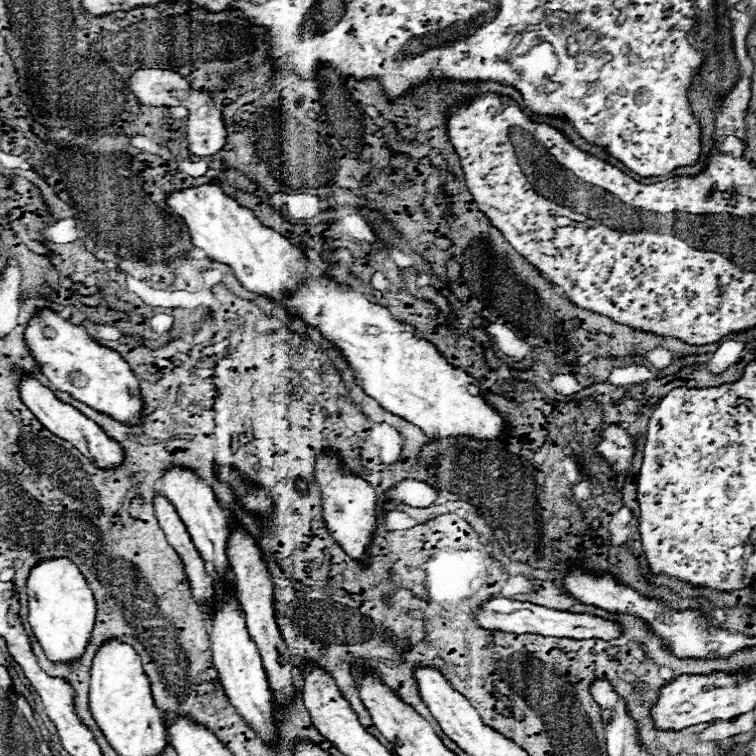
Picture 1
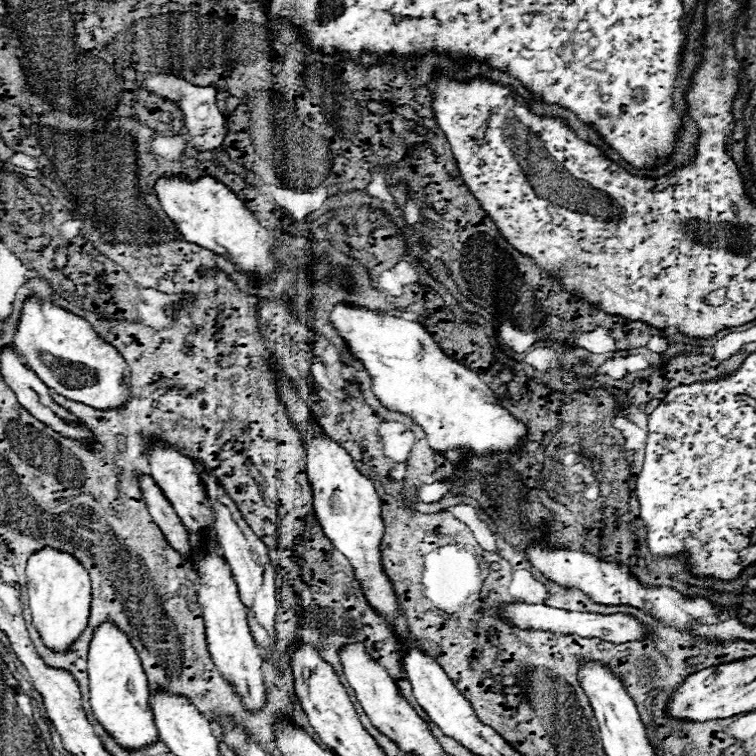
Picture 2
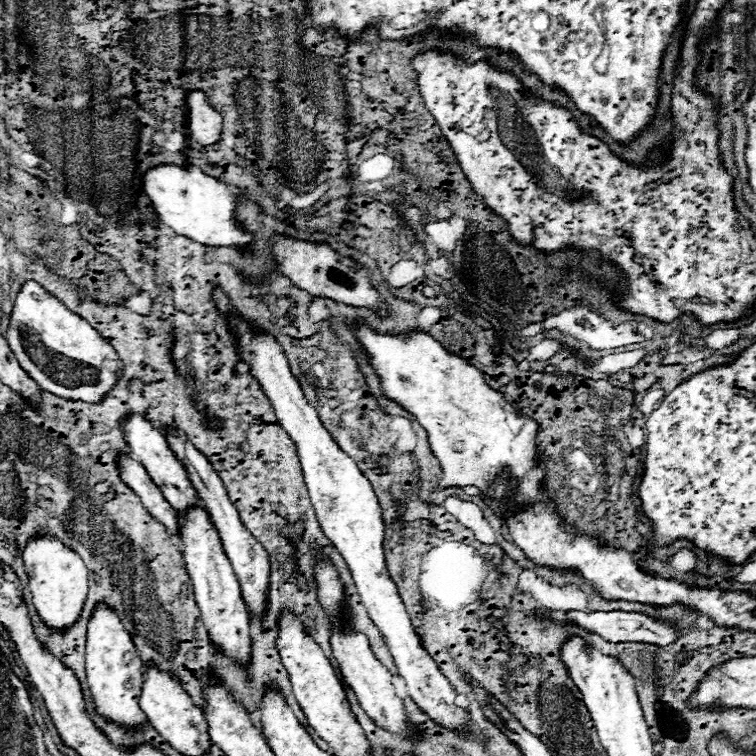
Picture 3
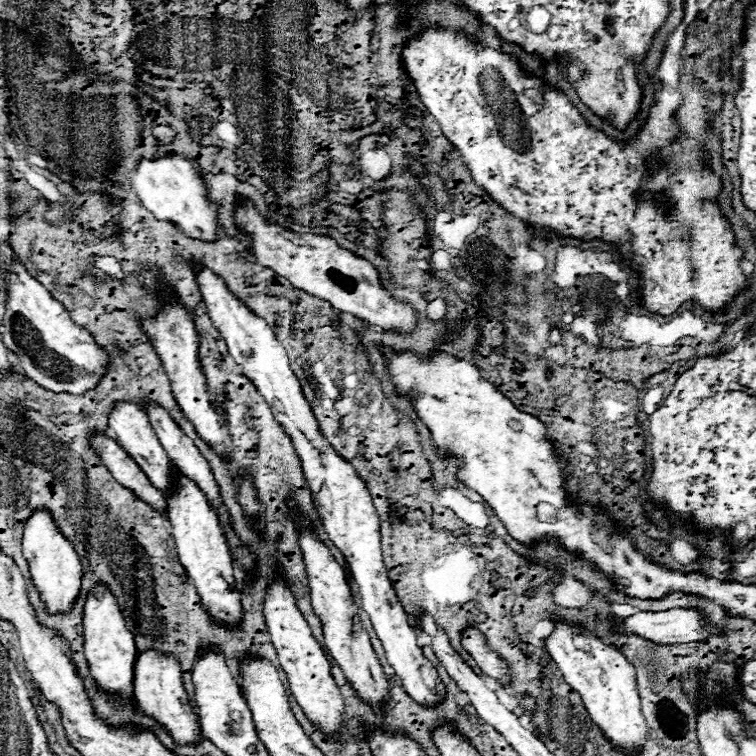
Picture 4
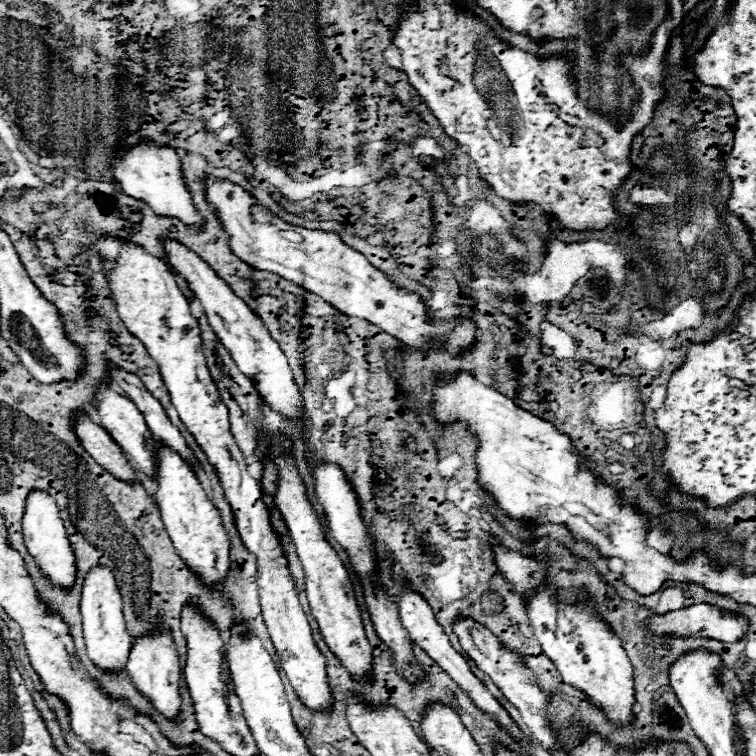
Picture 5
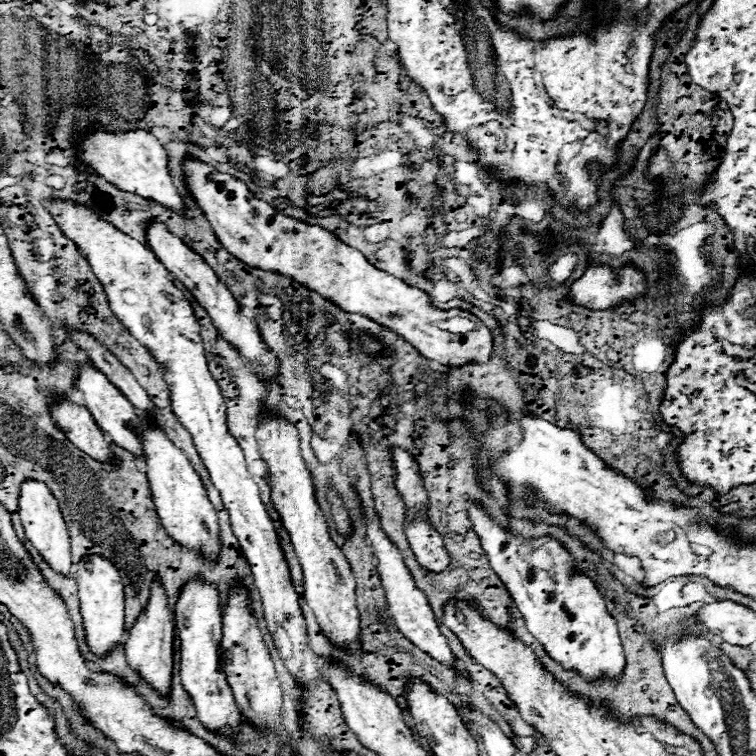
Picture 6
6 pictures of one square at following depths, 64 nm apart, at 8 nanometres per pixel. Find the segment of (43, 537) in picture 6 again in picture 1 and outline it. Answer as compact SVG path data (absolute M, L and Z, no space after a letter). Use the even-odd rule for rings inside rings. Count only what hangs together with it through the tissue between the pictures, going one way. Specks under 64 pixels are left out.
M52 558L36 564L28 574L28 624L40 642L44 654L54 662L78 658L92 634L96 618L96 600L74 562Z

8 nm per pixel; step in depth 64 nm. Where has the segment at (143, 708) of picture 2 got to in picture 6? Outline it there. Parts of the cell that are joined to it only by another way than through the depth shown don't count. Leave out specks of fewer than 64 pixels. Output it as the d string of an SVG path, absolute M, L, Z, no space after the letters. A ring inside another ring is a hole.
M100 554L84 556L74 568L74 580L78 586L80 614L84 618L84 630L88 646L94 654L104 654L112 650L124 630L124 586L116 566Z

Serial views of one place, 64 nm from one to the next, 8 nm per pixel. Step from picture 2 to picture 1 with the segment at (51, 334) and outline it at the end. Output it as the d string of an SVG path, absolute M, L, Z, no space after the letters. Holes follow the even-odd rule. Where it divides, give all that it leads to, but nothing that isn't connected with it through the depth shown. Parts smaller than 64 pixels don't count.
M42 308L34 312L30 322L26 324L24 342L30 356L38 364L40 374L54 390L68 392L74 400L80 400L86 406L104 412L116 420L136 424L142 400L138 392L138 382L130 366L116 350L92 340L82 324L72 324L68 318L62 318L54 310Z

